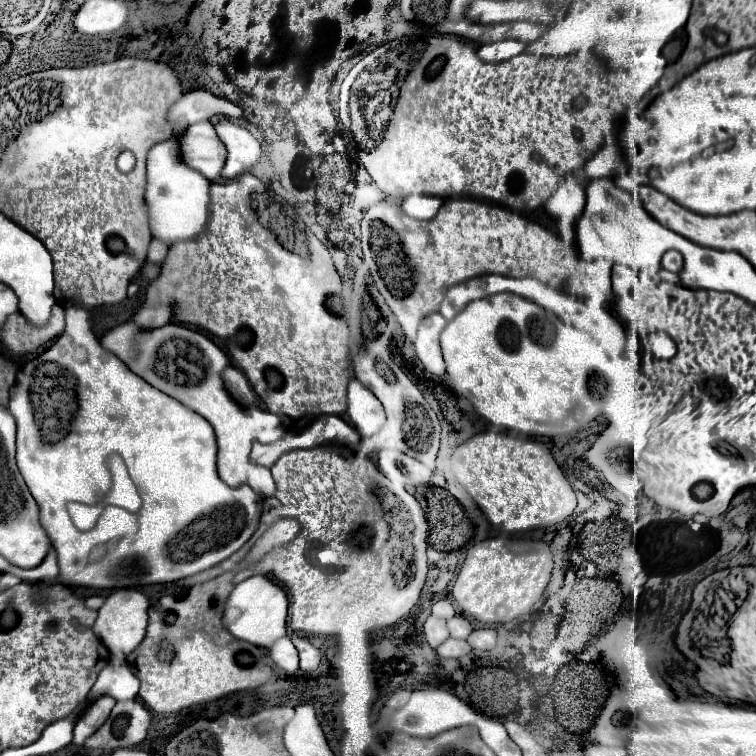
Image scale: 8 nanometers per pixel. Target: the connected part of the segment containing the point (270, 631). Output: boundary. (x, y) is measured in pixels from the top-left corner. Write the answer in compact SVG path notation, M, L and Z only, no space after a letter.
M256 575L256 577L250 577L250 579L238 583L232 589L232 593L226 601L226 607L224 607L222 625L236 639L252 643L256 647L270 649L276 639L286 637L286 609L288 609L288 597L282 591L282 587L272 583L268 577Z

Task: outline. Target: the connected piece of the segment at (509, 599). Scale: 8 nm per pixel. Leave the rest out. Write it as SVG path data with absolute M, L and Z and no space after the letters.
M490 537L466 551L452 595L464 615L482 623L508 623L528 615L532 605L542 597L552 573L552 551L544 541Z

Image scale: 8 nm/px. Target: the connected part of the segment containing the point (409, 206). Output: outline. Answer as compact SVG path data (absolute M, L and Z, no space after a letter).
M410 195L402 201L400 209L414 219L432 219L438 213L440 197L424 197L424 195Z

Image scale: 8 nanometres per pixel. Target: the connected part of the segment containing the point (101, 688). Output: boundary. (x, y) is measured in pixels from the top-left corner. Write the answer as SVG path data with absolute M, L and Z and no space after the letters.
M106 665L100 675L98 681L94 683L88 701L96 701L96 697L100 695L110 695L116 701L132 701L136 699L140 689L140 681L138 677L130 671L128 665Z

